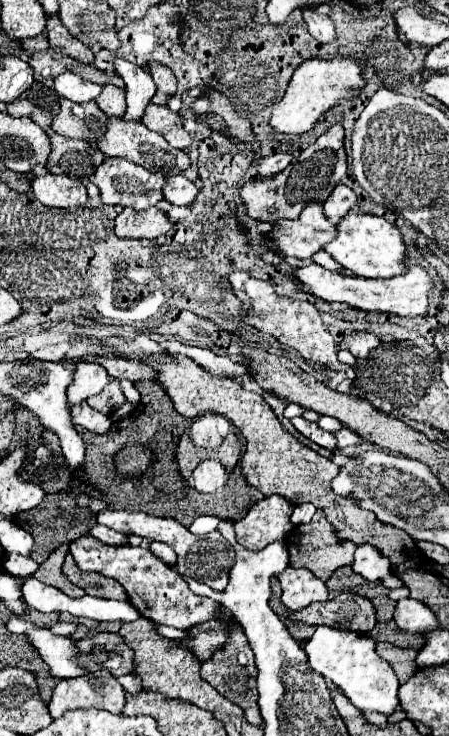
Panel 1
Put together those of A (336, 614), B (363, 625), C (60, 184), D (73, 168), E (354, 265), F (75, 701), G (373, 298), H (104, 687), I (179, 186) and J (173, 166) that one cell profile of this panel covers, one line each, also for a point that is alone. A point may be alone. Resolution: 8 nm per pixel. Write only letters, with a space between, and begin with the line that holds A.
A B
C
D
E
F H
G
I
J

